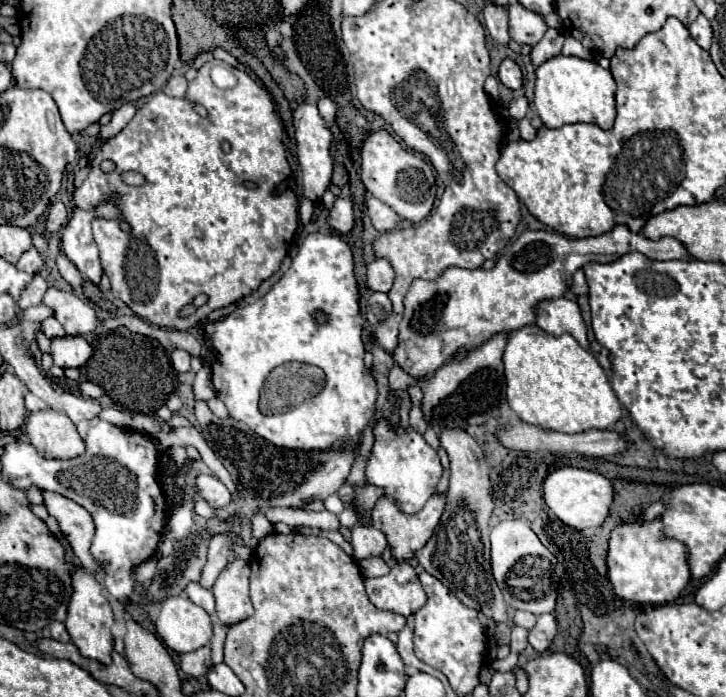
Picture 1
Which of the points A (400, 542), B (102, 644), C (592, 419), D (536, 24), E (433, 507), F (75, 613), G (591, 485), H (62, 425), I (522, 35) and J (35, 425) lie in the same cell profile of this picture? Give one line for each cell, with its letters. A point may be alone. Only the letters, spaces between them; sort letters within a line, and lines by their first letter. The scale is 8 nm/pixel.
A E
B F
C
D I
G
H J

